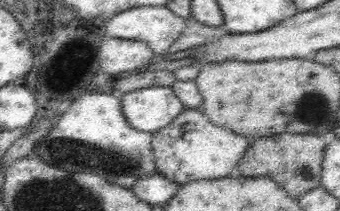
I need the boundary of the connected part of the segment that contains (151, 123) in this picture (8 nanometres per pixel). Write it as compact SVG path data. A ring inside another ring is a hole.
M172 87L140 88L118 98L128 124L141 132L154 133L162 129L184 110Z

